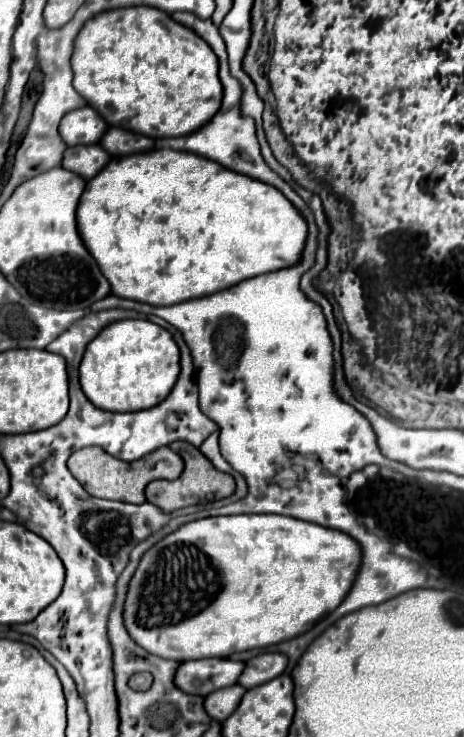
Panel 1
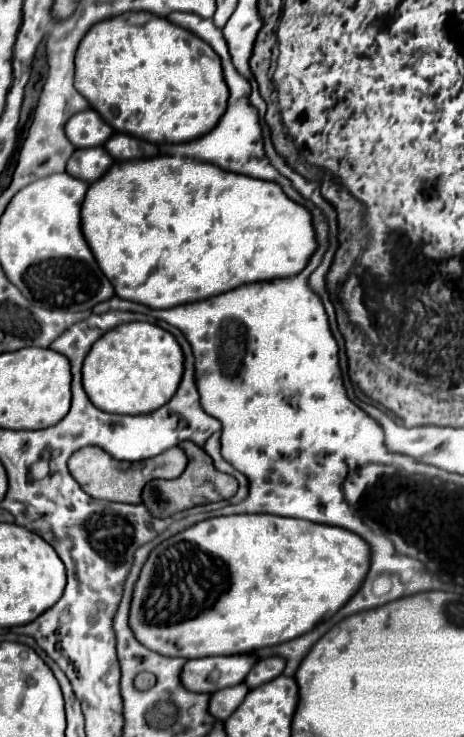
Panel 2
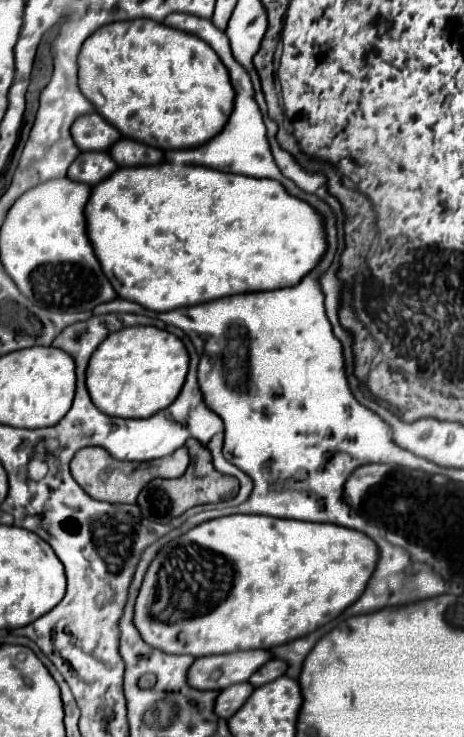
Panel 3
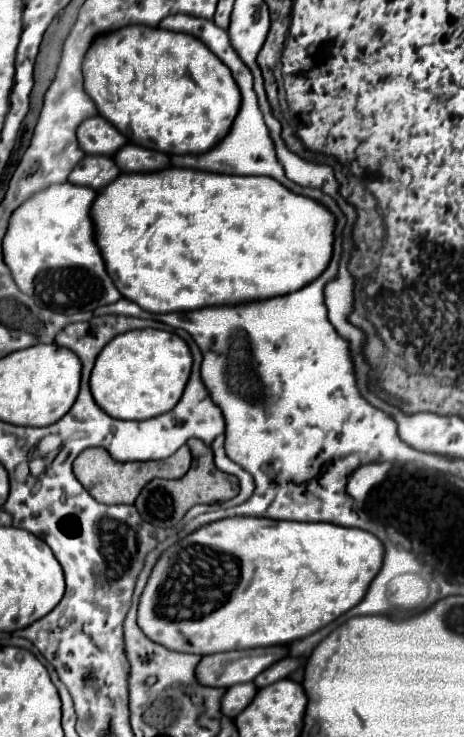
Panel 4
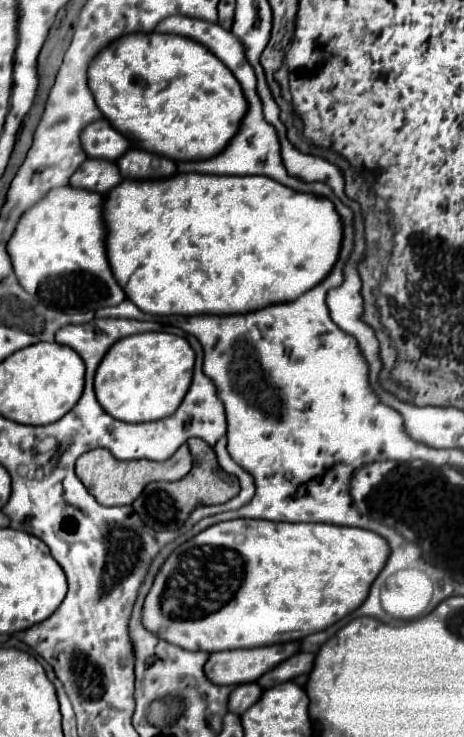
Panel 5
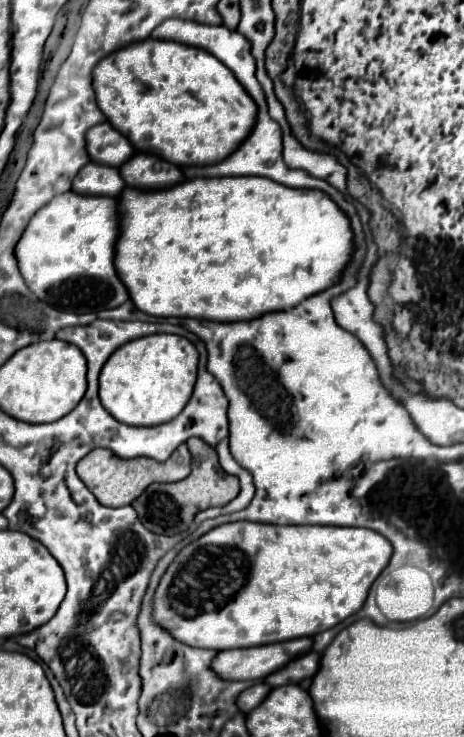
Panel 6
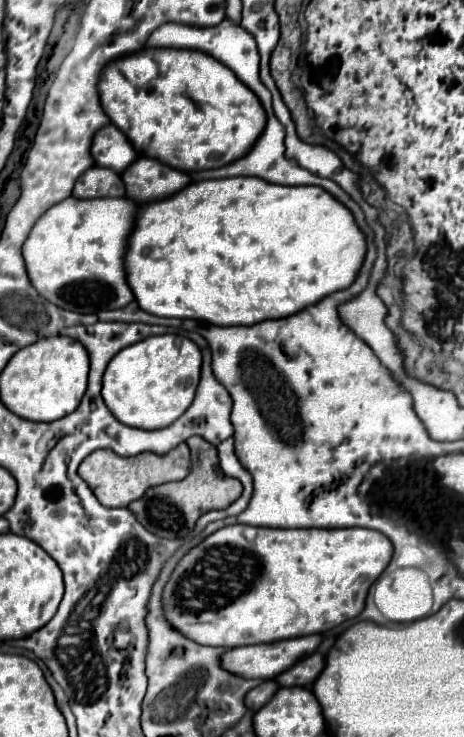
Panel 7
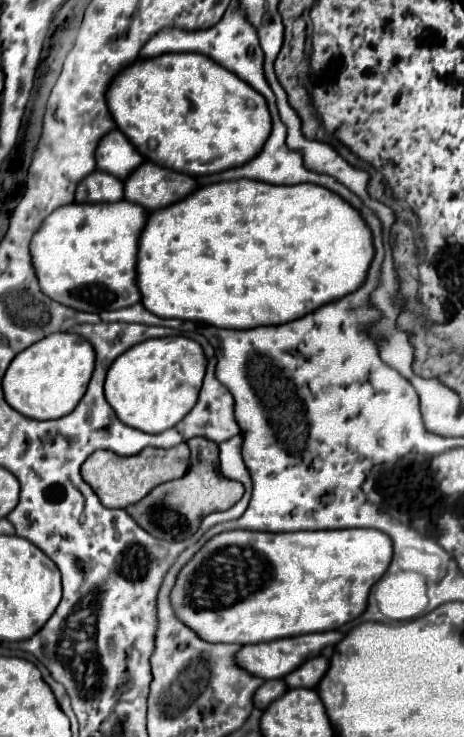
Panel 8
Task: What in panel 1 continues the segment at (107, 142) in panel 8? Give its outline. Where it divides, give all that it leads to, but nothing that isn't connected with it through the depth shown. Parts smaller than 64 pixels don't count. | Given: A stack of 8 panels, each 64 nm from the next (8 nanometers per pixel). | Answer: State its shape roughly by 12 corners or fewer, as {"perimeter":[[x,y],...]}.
{"perimeter":[[90,106],[68,112],[60,136],[70,146],[98,144],[108,124]]}

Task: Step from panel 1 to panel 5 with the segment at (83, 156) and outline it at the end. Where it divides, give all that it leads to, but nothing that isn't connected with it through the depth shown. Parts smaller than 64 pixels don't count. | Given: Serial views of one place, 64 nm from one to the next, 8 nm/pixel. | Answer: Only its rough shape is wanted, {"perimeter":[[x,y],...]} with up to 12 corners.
{"perimeter":[[88,158],[70,186],[106,196],[122,176],[116,164]]}

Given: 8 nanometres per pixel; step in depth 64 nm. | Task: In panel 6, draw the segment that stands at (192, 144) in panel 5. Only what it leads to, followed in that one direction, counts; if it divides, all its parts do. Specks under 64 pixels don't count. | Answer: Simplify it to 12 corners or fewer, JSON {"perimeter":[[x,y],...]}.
{"perimeter":[[144,40],[92,74],[136,152],[212,166],[258,106],[210,52]]}

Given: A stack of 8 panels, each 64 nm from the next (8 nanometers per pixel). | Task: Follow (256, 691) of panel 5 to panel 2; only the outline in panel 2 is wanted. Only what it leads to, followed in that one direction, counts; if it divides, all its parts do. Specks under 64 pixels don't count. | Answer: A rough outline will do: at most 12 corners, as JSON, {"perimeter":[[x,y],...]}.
{"perimeter":[[238,686],[214,692],[210,714],[226,720],[242,704],[250,688]]}

